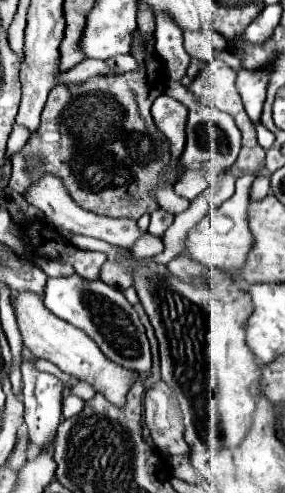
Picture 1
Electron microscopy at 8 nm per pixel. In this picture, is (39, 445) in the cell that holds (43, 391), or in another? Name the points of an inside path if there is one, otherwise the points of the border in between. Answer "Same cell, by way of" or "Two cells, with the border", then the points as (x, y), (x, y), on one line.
Same cell, by way of (46, 418)

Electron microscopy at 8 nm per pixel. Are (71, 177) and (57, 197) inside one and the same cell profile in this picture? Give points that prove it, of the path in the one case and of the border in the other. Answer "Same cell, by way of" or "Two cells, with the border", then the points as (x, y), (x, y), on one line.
Two cells, with the border (23, 194), (26, 194), (27, 190), (45, 174), (55, 175), (62, 180), (70, 197), (82, 209), (91, 211), (96, 215), (137, 220)

